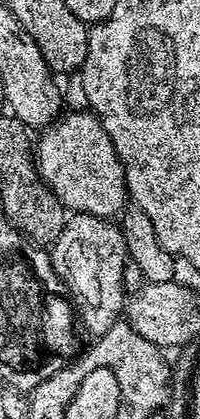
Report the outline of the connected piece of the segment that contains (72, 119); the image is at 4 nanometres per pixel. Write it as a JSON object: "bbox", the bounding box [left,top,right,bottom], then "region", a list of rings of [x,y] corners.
{"bbox":[34,110,130,220],"region":[[[69,110],[67,113],[61,114],[59,119],[49,123],[39,132],[39,135],[40,140],[37,138],[34,143],[36,169],[40,172],[41,179],[47,183],[49,189],[58,197],[58,201],[63,203],[69,212],[97,215],[99,219],[107,220],[111,220],[123,212],[130,199],[128,186],[124,180],[124,166],[120,163],[118,153],[106,133],[106,129],[91,110]]]}

